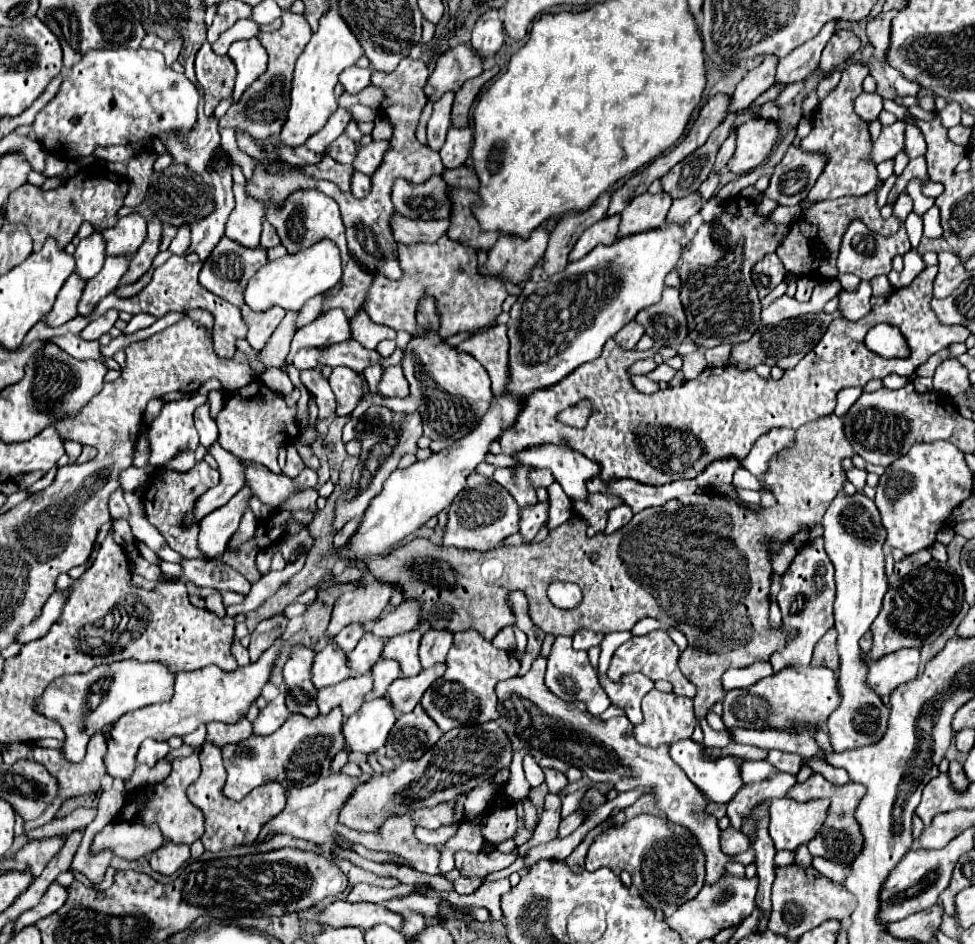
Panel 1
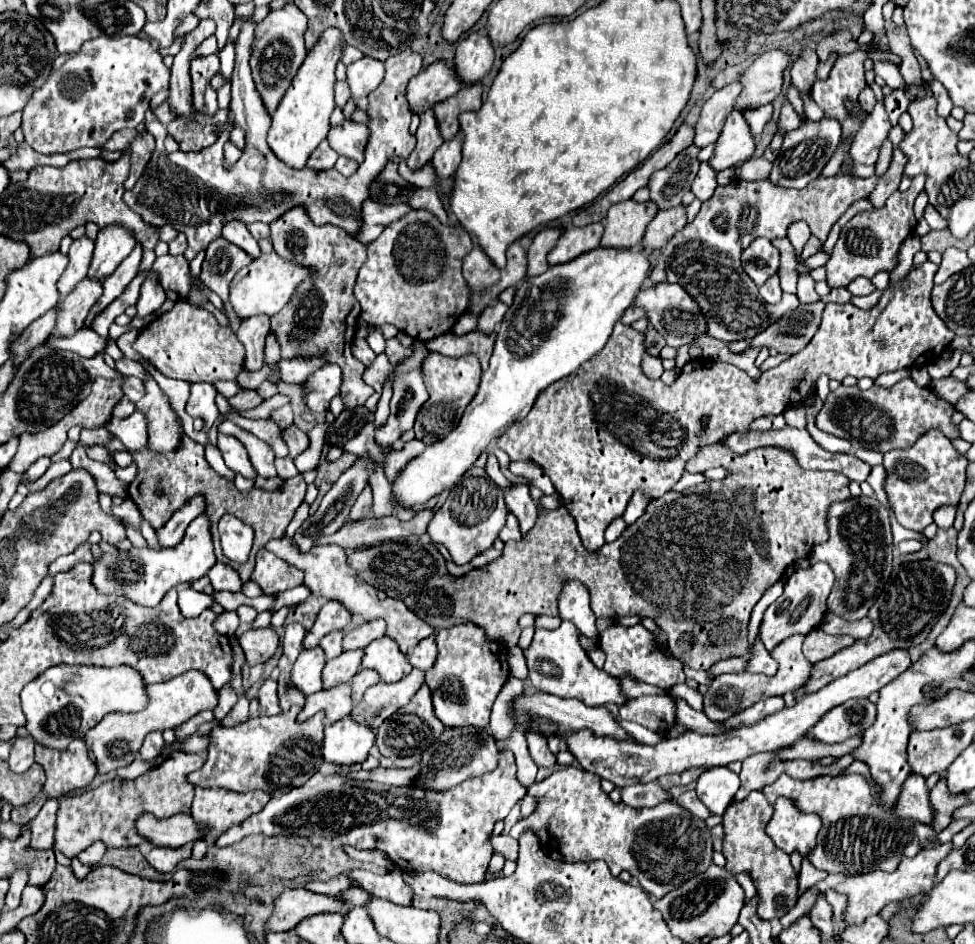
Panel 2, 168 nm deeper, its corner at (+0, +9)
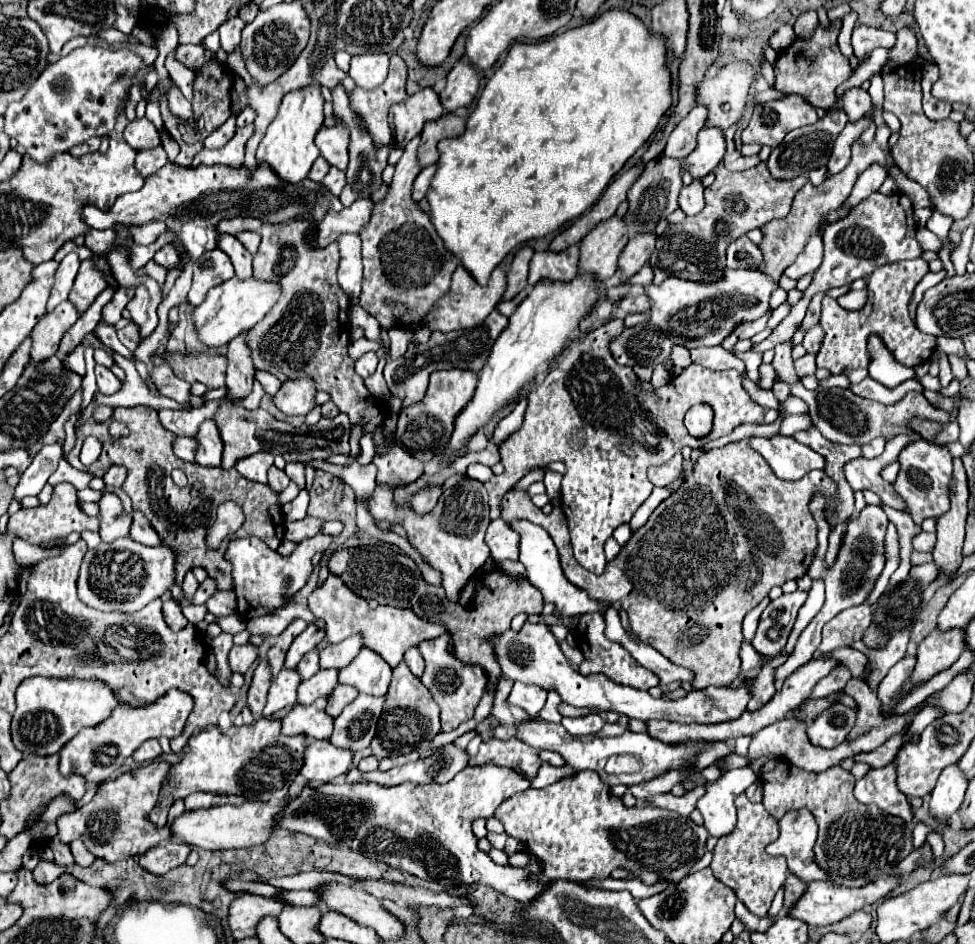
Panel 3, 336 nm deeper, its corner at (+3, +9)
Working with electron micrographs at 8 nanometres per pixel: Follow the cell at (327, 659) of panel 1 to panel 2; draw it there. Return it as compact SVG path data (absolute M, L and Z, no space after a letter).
M321 647L313 649L303 649L301 655L297 657L291 673L291 681L297 689L301 689L305 695L311 695L319 689L323 689L323 667L325 667L325 651Z

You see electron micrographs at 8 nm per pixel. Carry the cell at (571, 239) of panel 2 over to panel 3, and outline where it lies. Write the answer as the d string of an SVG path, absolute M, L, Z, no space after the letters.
M572 245L566 251L560 253L534 253L530 259L530 271L528 271L528 285L536 285L540 281L562 281L568 283L576 277L578 269L578 245Z

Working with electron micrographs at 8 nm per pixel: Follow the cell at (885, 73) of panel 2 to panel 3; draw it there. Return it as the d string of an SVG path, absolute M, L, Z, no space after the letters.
M858 25L854 27L852 33L852 47L854 47L854 55L864 59L872 49L876 47L894 47L896 43L896 35L890 31L880 31L874 27L866 27L866 25Z

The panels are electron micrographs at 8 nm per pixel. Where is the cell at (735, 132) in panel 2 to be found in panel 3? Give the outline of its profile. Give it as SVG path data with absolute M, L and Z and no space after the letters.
M702 129L698 133L694 151L688 157L684 157L680 163L694 179L702 179L720 163L724 153L726 153L726 143L724 143L722 131Z

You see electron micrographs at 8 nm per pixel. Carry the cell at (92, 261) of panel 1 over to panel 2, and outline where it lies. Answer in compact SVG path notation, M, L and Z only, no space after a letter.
M83 235L81 239L75 239L71 243L69 249L69 267L65 269L61 283L59 283L59 293L65 297L73 291L73 287L87 277L89 265L91 265L91 257L93 257L93 249L95 249L95 241L89 239L87 235Z

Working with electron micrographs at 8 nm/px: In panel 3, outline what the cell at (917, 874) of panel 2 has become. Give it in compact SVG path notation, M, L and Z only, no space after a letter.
M888 875L884 879L878 879L870 885L864 885L860 889L850 889L850 887L836 887L834 883L824 883L824 881L814 881L806 887L806 891L802 893L802 897L788 909L790 917L796 917L800 921L804 921L808 927L824 927L824 925L832 925L838 923L840 919L848 917L852 911L862 909L864 905L872 905L880 899L884 899L896 885L900 883L900 879L896 879L894 875Z

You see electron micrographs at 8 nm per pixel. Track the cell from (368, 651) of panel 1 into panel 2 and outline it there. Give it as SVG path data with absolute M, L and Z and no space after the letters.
M353 649L353 651L343 651L337 659L331 659L325 665L323 673L323 687L335 687L345 681L351 681L351 677L361 669L361 659L363 659L363 649Z

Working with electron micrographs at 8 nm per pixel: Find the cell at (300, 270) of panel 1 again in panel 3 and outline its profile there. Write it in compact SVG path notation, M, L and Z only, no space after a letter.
M232 277L230 281L224 281L222 285L210 289L206 293L206 299L192 311L192 321L200 343L204 343L206 347L222 347L236 335L252 329L268 313L274 301L278 301L278 293L278 285L254 281L252 277L246 281L238 281L238 277Z

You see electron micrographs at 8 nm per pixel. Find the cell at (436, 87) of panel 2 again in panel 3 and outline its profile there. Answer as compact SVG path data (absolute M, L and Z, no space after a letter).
M422 89L390 109L390 123L394 123L394 145L404 147L410 139L422 133L428 121L440 119L442 105L434 89Z

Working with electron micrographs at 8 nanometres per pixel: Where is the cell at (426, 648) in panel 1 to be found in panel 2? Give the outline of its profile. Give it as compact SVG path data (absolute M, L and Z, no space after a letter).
M435 633L431 637L425 637L419 641L419 645L409 653L409 661L417 669L429 669L437 661L437 643L435 643Z

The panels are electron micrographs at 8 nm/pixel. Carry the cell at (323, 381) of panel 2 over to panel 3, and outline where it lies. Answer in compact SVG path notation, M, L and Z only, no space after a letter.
M298 379L282 383L280 391L272 397L272 403L284 415L306 415L314 407L314 381Z

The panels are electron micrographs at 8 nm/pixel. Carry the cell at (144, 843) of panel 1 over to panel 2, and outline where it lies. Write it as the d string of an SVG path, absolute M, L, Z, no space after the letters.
M141 813L135 819L135 829L151 845L157 847L181 847L189 841L201 839L201 827L193 821L191 815L173 815L169 819L157 819L151 813Z

